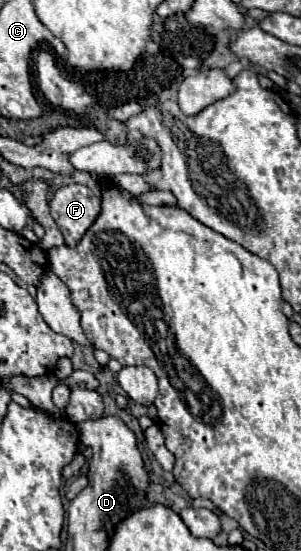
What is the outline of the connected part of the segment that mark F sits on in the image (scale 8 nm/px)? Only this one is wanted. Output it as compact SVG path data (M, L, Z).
M68 184L54 192L50 212L54 222L64 234L66 244L72 248L80 242L84 232L96 222L102 210L102 200L82 184Z

